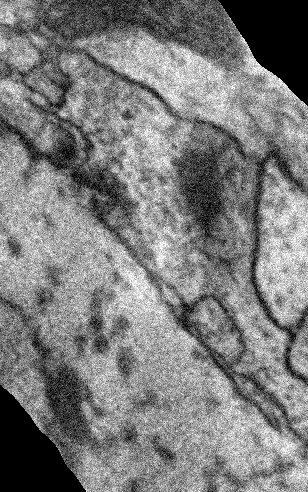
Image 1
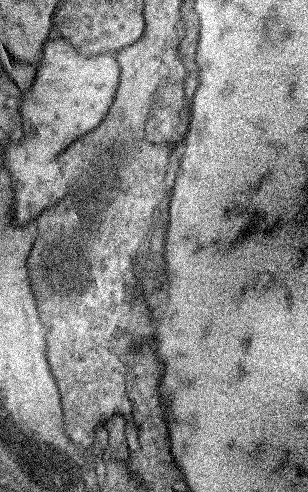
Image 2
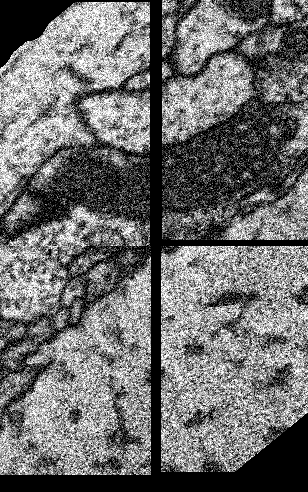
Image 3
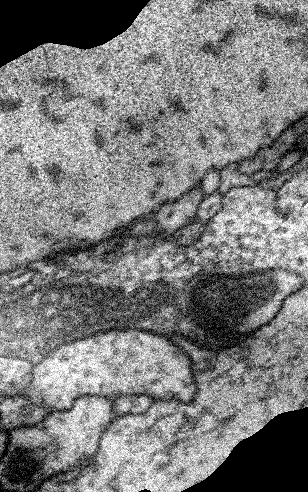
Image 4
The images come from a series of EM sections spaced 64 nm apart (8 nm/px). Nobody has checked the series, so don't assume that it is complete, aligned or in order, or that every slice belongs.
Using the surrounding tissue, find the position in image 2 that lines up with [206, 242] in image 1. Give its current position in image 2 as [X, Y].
[109, 178]

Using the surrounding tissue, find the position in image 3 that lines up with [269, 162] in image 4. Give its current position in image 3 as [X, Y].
[15, 350]

